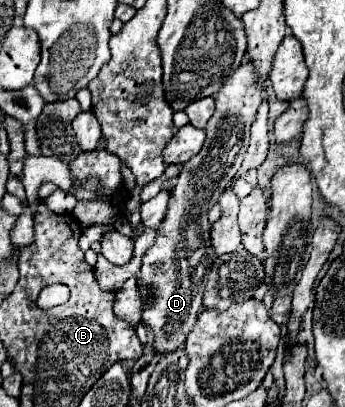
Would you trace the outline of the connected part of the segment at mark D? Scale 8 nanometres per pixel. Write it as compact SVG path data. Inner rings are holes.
M243 62L215 94L215 114L209 118L205 132L207 140L197 156L183 164L179 182L173 188L171 206L165 220L159 224L157 242L143 256L143 266L139 274L139 284L143 290L143 322L153 330L153 350L157 356L167 356L179 350L195 326L201 296L207 284L207 274L215 260L209 238L207 210L219 200L223 188L235 178L241 168L243 156L247 152L249 126L257 114L261 102L259 86L255 84L253 66ZM193 256L193 272L187 266L187 260Z

